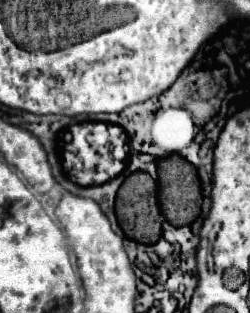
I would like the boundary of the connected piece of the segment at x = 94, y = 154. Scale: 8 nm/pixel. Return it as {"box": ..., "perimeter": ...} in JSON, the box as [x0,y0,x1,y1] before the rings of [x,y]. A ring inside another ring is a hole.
{"box":[62,122,130,186],"perimeter":[[[80,122],[74,124],[70,132],[74,140],[64,146],[62,166],[72,182],[80,186],[96,186],[124,172],[130,156],[130,138],[120,126],[106,124],[106,122]]]}

